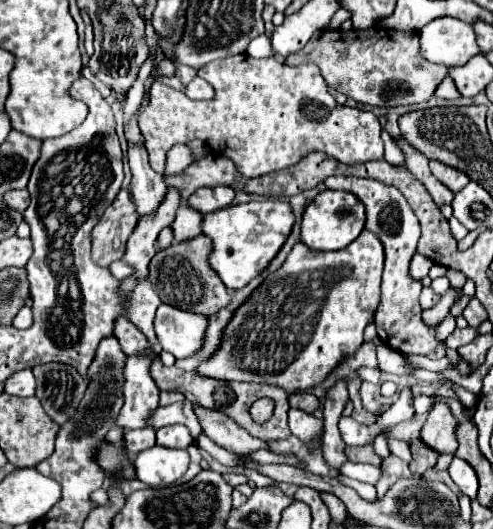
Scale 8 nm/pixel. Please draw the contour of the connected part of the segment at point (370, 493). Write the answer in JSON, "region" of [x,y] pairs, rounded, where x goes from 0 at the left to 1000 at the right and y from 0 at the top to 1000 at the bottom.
{"region":[[[686,902],[698,917],[706,917],[706,921],[714,921],[714,924],[722,924],[722,932],[730,932],[734,940],[742,940],[742,947],[759,947],[763,943],[763,924],[759,924],[759,917],[751,917],[751,913],[730,913],[730,909],[714,909],[714,905],[706,905],[706,902]]]}

